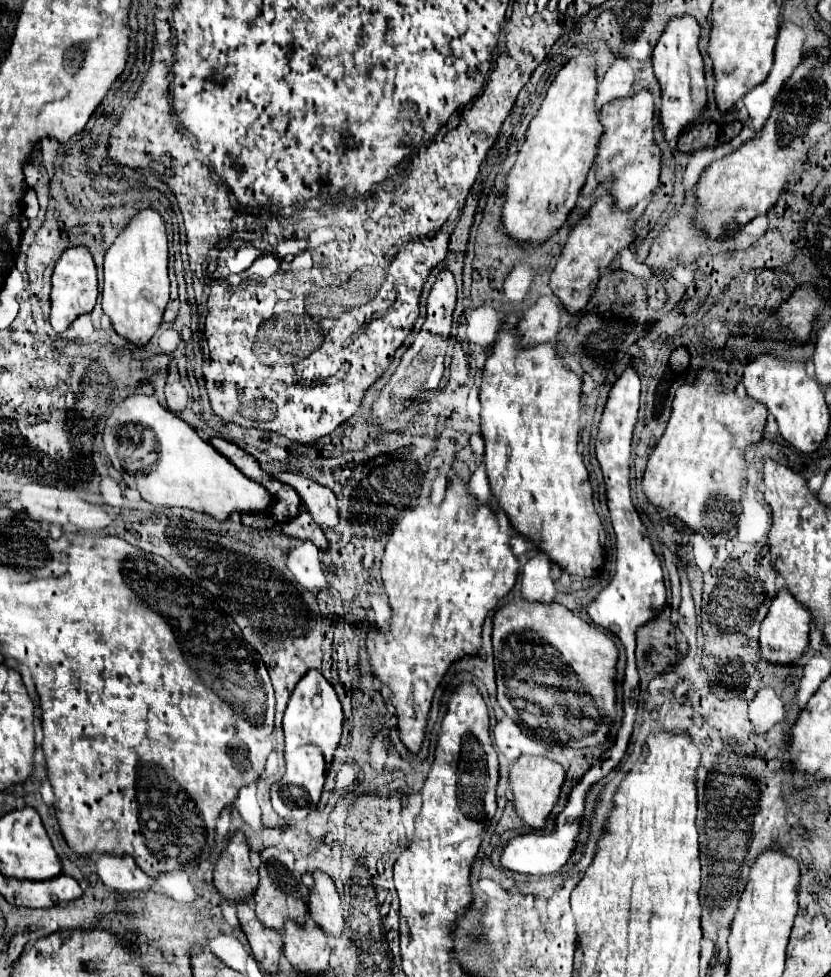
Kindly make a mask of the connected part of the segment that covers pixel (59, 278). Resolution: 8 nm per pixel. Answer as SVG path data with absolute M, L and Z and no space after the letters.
M84 245L68 247L60 255L60 259L54 267L54 275L52 275L50 323L52 323L54 331L62 333L78 315L90 313L96 305L96 297L98 297L98 279L96 279L96 263L94 263L90 249Z

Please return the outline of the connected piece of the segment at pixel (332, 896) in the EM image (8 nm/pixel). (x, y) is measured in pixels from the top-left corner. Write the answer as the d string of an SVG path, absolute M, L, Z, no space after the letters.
M314 871L312 877L314 877L314 887L310 889L308 911L324 933L340 935L344 929L344 917L336 885L332 877L324 871Z

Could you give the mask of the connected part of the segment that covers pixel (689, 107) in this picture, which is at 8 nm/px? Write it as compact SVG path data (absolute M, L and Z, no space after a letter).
M690 13L676 15L668 21L660 41L654 47L652 63L654 73L662 87L662 105L660 121L664 125L666 141L678 137L690 123L696 123L702 117L706 105L706 83L704 83L704 63L698 49L702 27Z

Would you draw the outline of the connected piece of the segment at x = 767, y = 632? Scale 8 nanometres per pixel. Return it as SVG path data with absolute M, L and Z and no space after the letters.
M780 591L768 609L766 619L760 627L760 653L770 663L792 663L796 661L808 647L808 633L812 627L812 613L794 599L790 591Z

